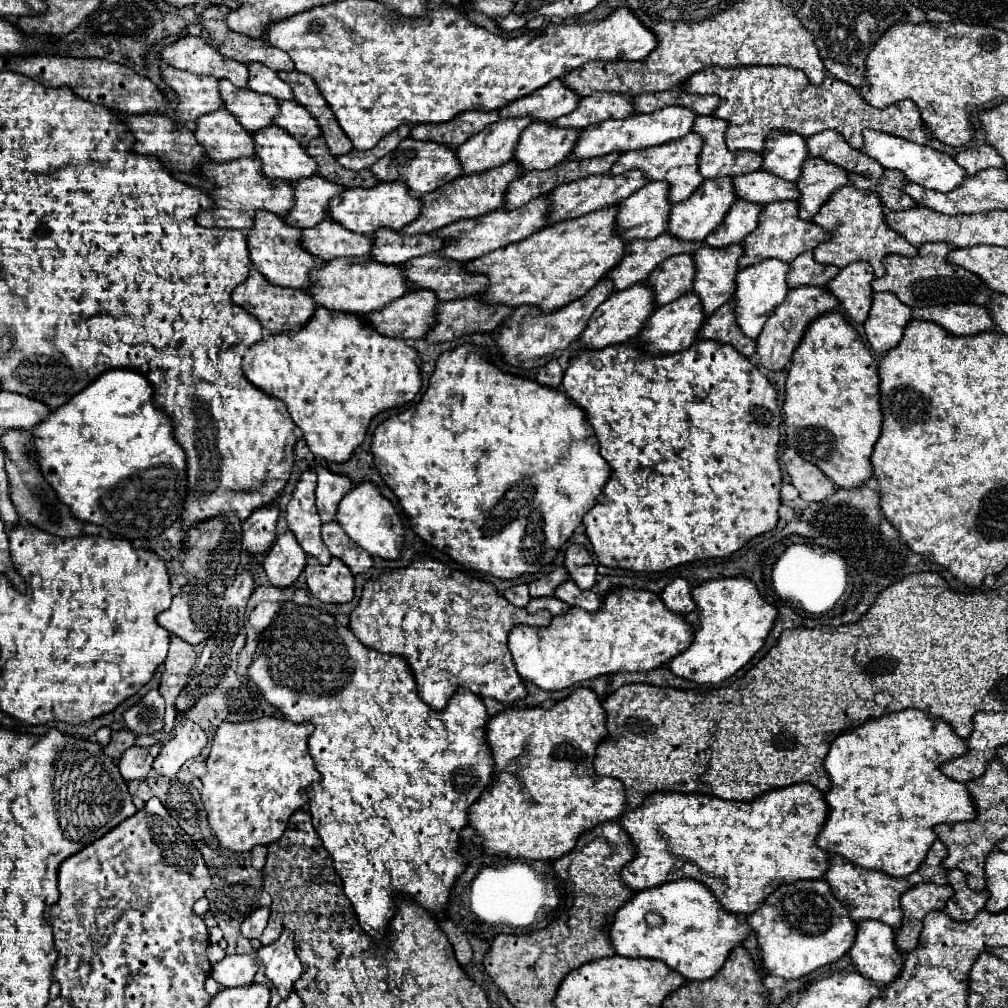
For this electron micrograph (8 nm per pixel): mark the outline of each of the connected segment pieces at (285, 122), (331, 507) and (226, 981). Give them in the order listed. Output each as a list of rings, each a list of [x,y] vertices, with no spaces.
[[[278,101],[280,113],[274,117],[274,125],[286,129],[302,147],[314,137],[320,135],[320,127],[304,107],[300,107],[296,101]]]
[[[318,467],[318,487],[316,487],[316,507],[322,523],[336,521],[336,507],[344,499],[344,495],[352,489],[350,479],[330,473],[328,469]]]
[[[228,955],[220,963],[212,967],[212,977],[222,987],[240,987],[254,983],[254,975],[258,973],[258,961],[250,955]]]

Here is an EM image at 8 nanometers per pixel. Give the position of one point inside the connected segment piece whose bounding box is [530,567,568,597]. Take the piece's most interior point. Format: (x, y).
(545, 587)

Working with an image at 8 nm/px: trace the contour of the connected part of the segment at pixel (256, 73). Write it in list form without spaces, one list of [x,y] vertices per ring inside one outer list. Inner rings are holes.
[[[250,63],[248,65],[250,79],[248,79],[248,89],[264,95],[272,95],[276,99],[292,99],[292,91],[288,83],[284,83],[276,71],[264,67],[262,63]]]

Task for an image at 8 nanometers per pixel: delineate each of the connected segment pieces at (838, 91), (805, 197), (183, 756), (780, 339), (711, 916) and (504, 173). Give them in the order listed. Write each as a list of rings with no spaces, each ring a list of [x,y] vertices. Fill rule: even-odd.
[[[706,67],[690,75],[682,83],[682,89],[688,93],[714,93],[720,97],[720,105],[712,115],[728,123],[726,145],[730,151],[760,153],[764,149],[766,135],[772,129],[792,131],[804,137],[832,129],[838,131],[852,149],[862,149],[862,129],[884,131],[920,145],[932,139],[932,135],[924,129],[916,103],[906,99],[884,109],[876,109],[868,105],[852,85],[826,77],[822,85],[814,87],[802,71],[792,67]]]
[[[808,157],[804,161],[804,171],[796,185],[800,187],[800,215],[804,221],[810,221],[826,199],[840,187],[846,185],[846,175],[838,165],[832,165],[820,157]]]
[[[176,717],[176,737],[162,747],[162,753],[154,759],[154,771],[164,777],[172,777],[180,767],[198,757],[206,747],[206,733],[186,717]]]
[[[796,287],[790,289],[784,303],[774,309],[774,313],[768,317],[760,337],[756,339],[756,353],[758,353],[758,365],[770,369],[770,371],[782,371],[794,349],[798,347],[808,323],[812,323],[816,317],[822,317],[828,311],[834,311],[838,307],[838,301],[824,289],[824,287]]]
[[[680,879],[634,893],[634,897],[616,911],[610,937],[616,953],[622,957],[660,959],[688,981],[704,981],[720,971],[728,953],[740,945],[750,931],[746,917],[728,913],[704,883]],[[648,913],[658,913],[664,923],[650,927],[646,923]]]
[[[508,161],[492,171],[486,173],[476,173],[476,175],[468,175],[468,177],[456,177],[454,181],[438,187],[432,193],[426,193],[420,197],[422,201],[422,211],[420,215],[402,227],[404,235],[420,235],[420,233],[432,233],[436,229],[442,229],[454,221],[460,219],[476,219],[480,215],[486,215],[488,211],[496,211],[504,205],[504,193],[508,189],[508,185],[520,177],[520,167],[516,165],[516,161]]]

